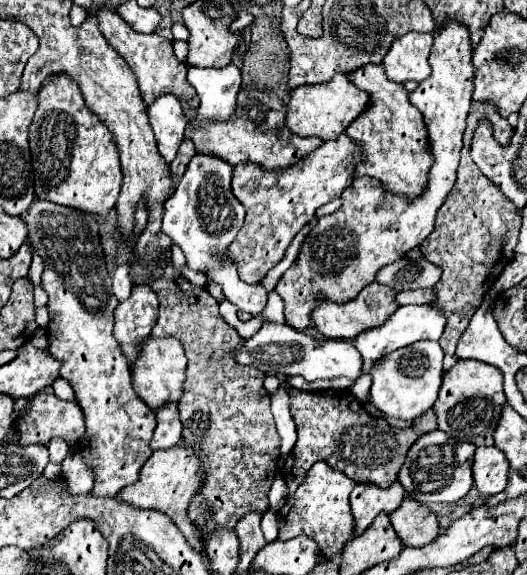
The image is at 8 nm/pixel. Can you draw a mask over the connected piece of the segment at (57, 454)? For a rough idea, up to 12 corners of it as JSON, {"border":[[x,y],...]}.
{"border":[[64,439],[48,443],[50,461],[62,463],[68,455],[68,443]]}

